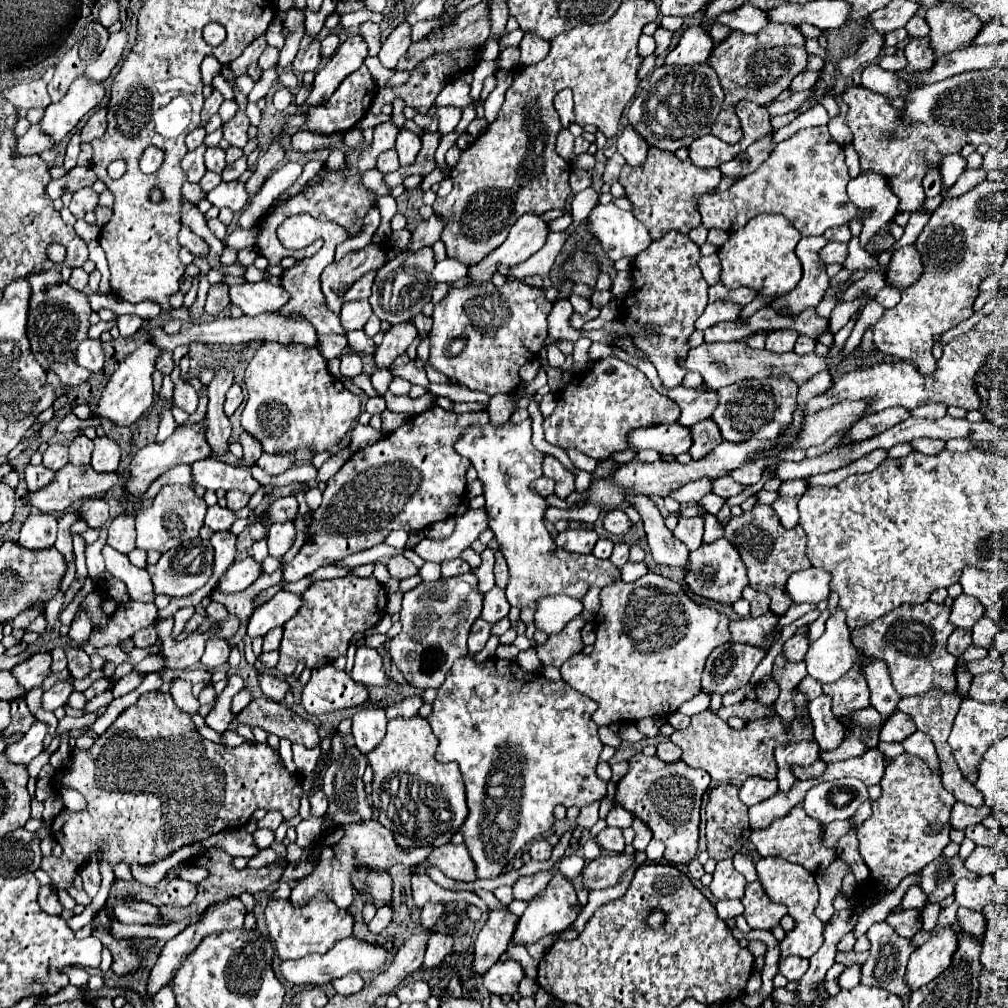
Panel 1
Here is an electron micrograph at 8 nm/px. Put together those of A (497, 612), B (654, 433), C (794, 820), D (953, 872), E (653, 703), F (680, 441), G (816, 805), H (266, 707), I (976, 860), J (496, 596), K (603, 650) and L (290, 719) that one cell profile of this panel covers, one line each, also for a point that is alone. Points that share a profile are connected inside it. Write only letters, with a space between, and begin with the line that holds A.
A J
B F
C
D
E K
G
H L
I

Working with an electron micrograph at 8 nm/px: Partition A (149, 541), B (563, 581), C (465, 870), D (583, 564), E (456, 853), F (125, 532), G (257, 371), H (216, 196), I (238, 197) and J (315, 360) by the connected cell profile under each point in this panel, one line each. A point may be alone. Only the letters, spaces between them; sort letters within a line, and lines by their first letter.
A
B D
C E
F
G J
H I

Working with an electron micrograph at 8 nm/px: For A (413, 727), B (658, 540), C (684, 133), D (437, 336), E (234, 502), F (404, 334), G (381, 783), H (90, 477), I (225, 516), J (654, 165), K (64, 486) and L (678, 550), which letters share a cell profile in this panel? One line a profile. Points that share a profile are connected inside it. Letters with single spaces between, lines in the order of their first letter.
A G
B L
C
D
E
F
H K
I
J

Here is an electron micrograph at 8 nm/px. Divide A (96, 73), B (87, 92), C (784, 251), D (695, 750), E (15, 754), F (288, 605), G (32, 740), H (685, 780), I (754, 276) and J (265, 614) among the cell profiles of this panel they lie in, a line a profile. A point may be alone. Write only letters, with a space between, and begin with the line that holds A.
A
B
C I
D
E G
F J
H

